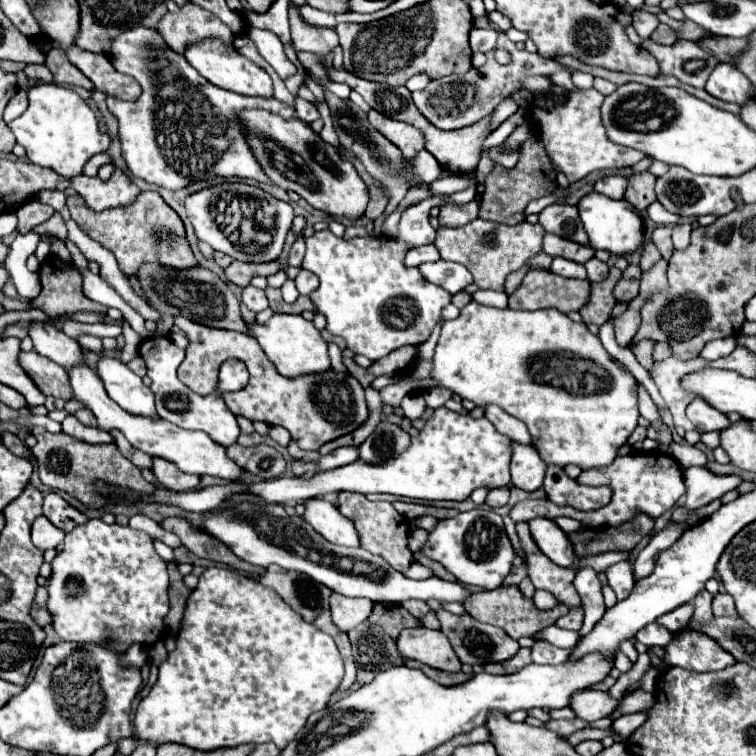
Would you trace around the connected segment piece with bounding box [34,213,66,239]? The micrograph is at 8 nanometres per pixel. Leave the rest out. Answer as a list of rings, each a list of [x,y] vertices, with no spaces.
[[[54,213],[46,223],[36,227],[34,231],[38,231],[40,235],[52,235],[52,237],[58,237],[58,239],[66,237],[66,225],[64,225],[64,219],[62,219],[60,213]]]

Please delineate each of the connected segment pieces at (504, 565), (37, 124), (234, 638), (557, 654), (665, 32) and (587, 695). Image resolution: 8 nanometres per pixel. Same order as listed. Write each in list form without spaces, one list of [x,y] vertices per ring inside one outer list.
[[[476,507],[466,513],[458,513],[452,519],[442,519],[428,533],[428,541],[420,549],[422,555],[438,561],[446,571],[450,571],[458,583],[474,585],[482,589],[496,589],[502,585],[504,577],[510,573],[514,549],[504,531],[502,517],[492,509]]]
[[[38,85],[28,89],[28,109],[8,127],[16,143],[26,149],[30,163],[48,167],[66,179],[80,175],[92,155],[110,147],[110,135],[100,133],[98,119],[90,105],[72,89],[60,85]]]
[[[210,567],[200,575],[198,587],[192,591],[192,595],[186,601],[184,625],[182,625],[182,631],[178,633],[176,649],[160,665],[156,685],[150,689],[148,697],[144,697],[140,701],[140,705],[136,709],[134,739],[138,743],[150,743],[154,747],[160,747],[164,743],[178,743],[178,745],[186,745],[196,751],[214,751],[214,749],[222,749],[222,747],[238,747],[242,743],[270,743],[272,741],[282,751],[296,737],[296,733],[304,727],[306,717],[310,717],[310,713],[314,713],[314,711],[322,711],[328,705],[328,699],[340,685],[342,677],[344,677],[344,661],[342,661],[342,655],[338,653],[338,647],[330,635],[322,633],[312,623],[306,623],[302,617],[298,617],[296,611],[290,609],[290,605],[286,605],[282,601],[282,597],[278,597],[278,593],[260,585],[258,581],[252,581],[252,579],[240,575],[238,571]]]
[[[536,641],[532,647],[532,661],[538,663],[538,665],[558,665],[558,663],[564,663],[570,653],[574,651],[574,647],[570,649],[558,649],[550,643],[544,643],[544,641]]]
[[[658,25],[656,31],[652,33],[652,41],[660,43],[660,45],[674,45],[676,33],[668,25]]]
[[[584,689],[584,691],[580,691],[580,693],[574,695],[570,707],[576,711],[576,717],[592,723],[592,721],[610,717],[618,709],[618,705],[620,705],[620,701],[612,699],[604,691]]]

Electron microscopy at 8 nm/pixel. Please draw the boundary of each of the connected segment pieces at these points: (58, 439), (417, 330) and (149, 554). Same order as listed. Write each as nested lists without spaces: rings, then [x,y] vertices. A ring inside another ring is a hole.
[[[32,427],[30,433],[36,437],[36,445],[32,447],[32,455],[38,463],[40,481],[48,485],[54,491],[64,491],[70,497],[78,499],[88,509],[102,509],[106,503],[130,503],[130,497],[122,497],[120,493],[114,495],[116,489],[130,489],[138,495],[150,495],[154,493],[154,485],[148,483],[140,469],[134,467],[114,443],[110,445],[90,445],[84,441],[78,441],[66,433],[50,433],[44,427]],[[94,481],[102,481],[104,485],[112,485],[112,491],[94,489]]]
[[[428,197],[422,203],[408,207],[402,213],[402,219],[398,223],[396,235],[380,235],[380,237],[354,237],[354,239],[340,239],[330,229],[316,231],[312,237],[306,237],[306,255],[302,261],[302,267],[318,275],[320,287],[310,295],[312,303],[316,305],[316,311],[322,313],[328,321],[326,329],[332,335],[338,335],[346,341],[348,349],[366,355],[372,361],[382,359],[384,355],[392,353],[392,349],[400,349],[406,345],[422,345],[428,341],[434,325],[440,319],[440,311],[450,303],[450,293],[446,293],[442,287],[432,285],[426,281],[420,273],[420,269],[412,267],[408,269],[404,265],[404,255],[422,245],[432,243],[430,239],[436,237],[436,231],[432,229],[428,221],[428,213],[432,207],[440,207],[440,197]]]
[[[92,519],[84,525],[78,525],[74,531],[70,531],[64,539],[64,549],[56,555],[56,559],[52,561],[52,575],[48,577],[48,601],[46,601],[46,607],[52,615],[52,625],[54,625],[54,631],[56,635],[62,639],[62,641],[70,641],[70,643],[100,643],[104,647],[110,647],[114,649],[116,653],[124,653],[130,649],[132,643],[140,643],[144,645],[146,649],[152,647],[156,641],[162,641],[168,633],[166,625],[164,625],[164,617],[168,615],[168,571],[166,571],[168,563],[154,551],[154,545],[152,545],[152,537],[146,535],[144,531],[136,531],[132,527],[120,527],[120,525],[106,525],[102,519]]]

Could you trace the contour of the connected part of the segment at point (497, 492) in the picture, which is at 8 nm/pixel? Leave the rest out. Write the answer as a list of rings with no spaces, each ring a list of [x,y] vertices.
[[[502,487],[502,489],[492,489],[490,493],[488,493],[488,497],[486,497],[486,505],[488,507],[502,507],[502,505],[506,505],[508,503],[508,495],[510,495],[510,491],[508,491],[508,487]]]

